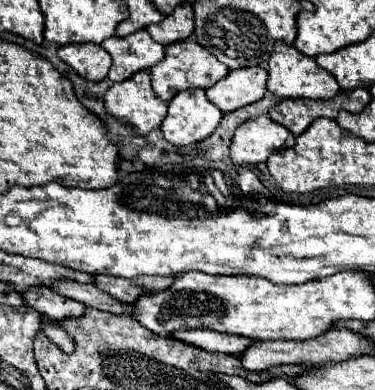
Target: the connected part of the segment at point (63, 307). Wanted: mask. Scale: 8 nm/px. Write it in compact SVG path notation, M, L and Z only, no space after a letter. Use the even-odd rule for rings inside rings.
M37 286L37 288L29 288L29 292L23 294L25 298L25 306L51 316L53 320L65 320L65 318L79 318L85 314L85 304L71 300L67 296L61 296L59 292L53 292L51 288L45 286Z

